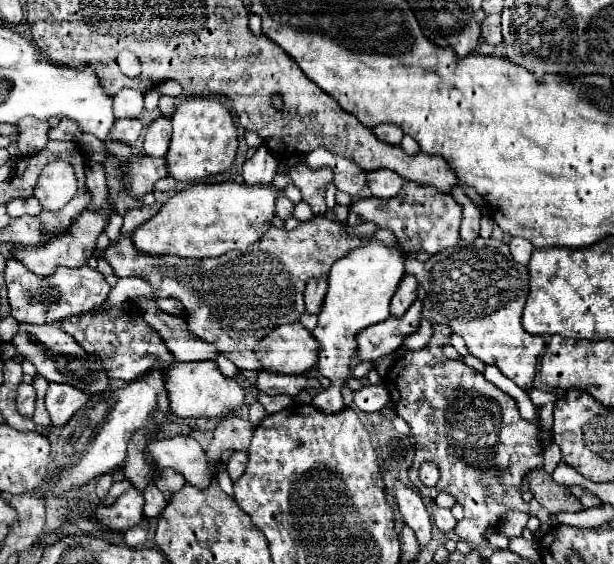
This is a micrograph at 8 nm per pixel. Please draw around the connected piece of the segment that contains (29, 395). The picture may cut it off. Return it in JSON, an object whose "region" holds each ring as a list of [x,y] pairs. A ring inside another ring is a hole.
{"region":[[[20,383],[18,385],[18,397],[16,397],[16,407],[22,415],[30,417],[34,413],[34,401],[36,401],[36,391],[30,383]]]}

